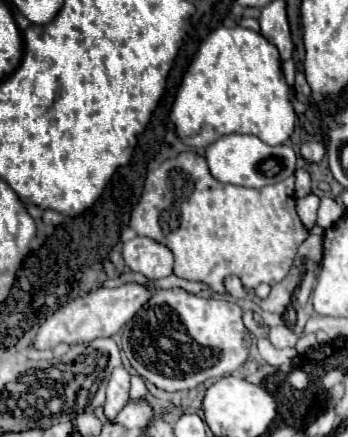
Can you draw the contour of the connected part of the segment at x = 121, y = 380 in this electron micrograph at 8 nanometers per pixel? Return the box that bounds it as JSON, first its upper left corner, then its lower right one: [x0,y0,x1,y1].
[102,367,130,421]

